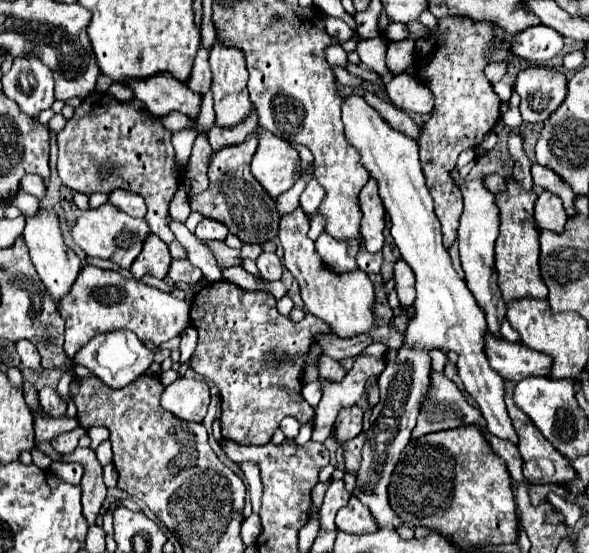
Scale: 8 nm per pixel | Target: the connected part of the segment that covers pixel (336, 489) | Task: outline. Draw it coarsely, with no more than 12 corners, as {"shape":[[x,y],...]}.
{"shape":[[333,481],[321,505],[321,529],[333,531],[335,513],[349,493],[343,481]]}

